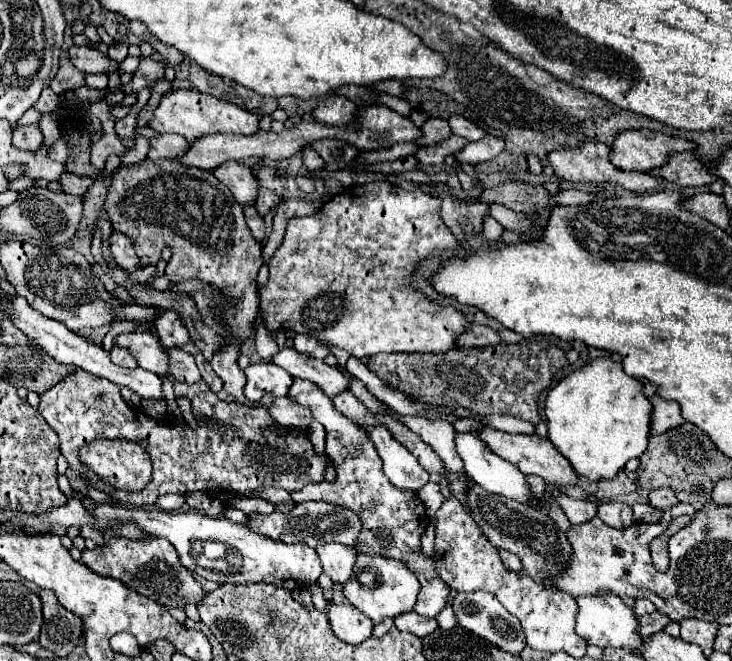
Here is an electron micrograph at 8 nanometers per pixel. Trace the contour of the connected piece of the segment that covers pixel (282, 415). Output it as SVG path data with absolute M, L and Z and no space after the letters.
M275 398L267 412L273 416L275 422L279 422L281 426L295 426L295 428L309 428L313 416L311 410L307 410L305 406L295 404L289 398Z

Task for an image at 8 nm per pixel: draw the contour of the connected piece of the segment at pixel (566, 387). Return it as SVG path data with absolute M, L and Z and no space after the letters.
M599 358L583 368L575 370L567 378L563 378L545 400L545 416L547 416L547 438L549 442L569 460L571 468L577 476L583 476L591 482L611 480L625 466L627 460L639 458L649 442L649 422L651 422L651 402L647 402L641 392L639 380L627 376L621 368L621 362L613 358Z

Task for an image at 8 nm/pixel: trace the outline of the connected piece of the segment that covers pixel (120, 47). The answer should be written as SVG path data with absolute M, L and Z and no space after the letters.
M117 42L109 48L109 58L115 62L123 62L127 58L127 42Z

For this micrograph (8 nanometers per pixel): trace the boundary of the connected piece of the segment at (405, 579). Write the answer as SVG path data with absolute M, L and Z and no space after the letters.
M357 554L353 574L349 582L341 586L341 590L343 596L351 602L351 606L355 606L359 612L363 612L367 618L371 618L377 624L383 618L395 618L403 612L411 612L415 606L415 598L419 594L419 582L415 574L411 574L411 570L405 570L401 562Z

